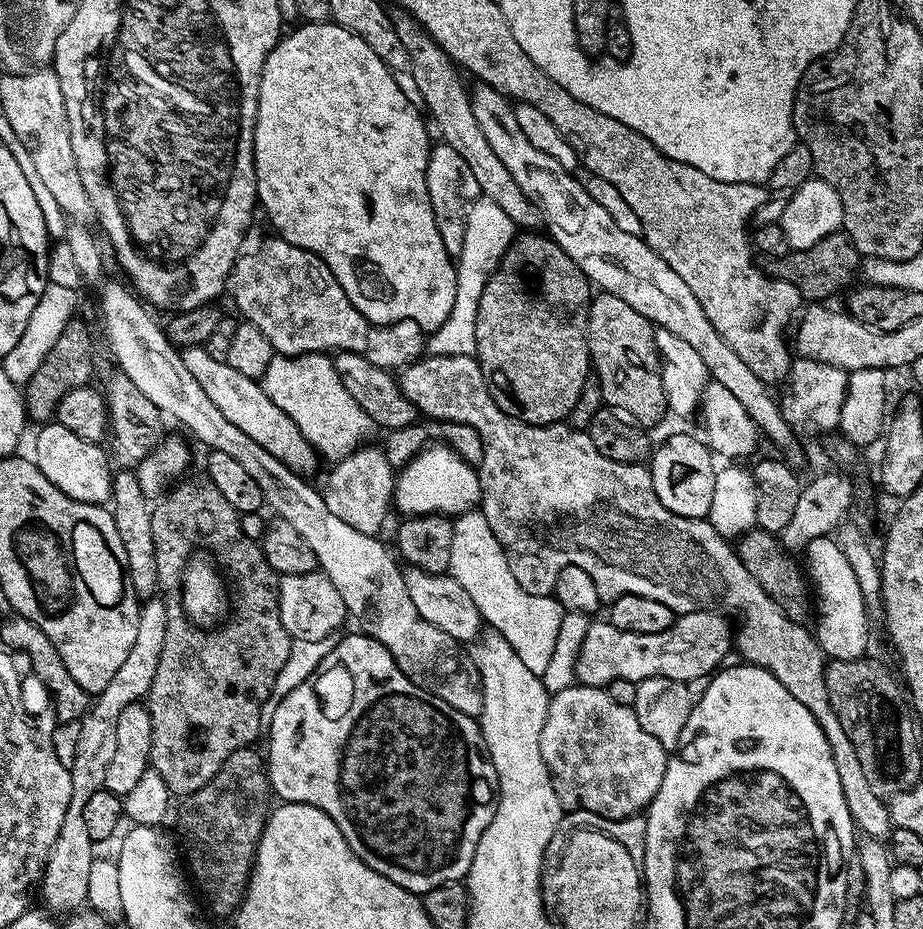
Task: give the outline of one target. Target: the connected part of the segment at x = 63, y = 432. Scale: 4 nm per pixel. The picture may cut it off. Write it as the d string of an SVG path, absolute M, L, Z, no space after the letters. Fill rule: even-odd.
M55 420L41 425L40 432L36 436L34 442L34 461L42 474L60 488L68 497L80 501L82 503L105 505L111 501L112 496L112 478L114 475L113 469L110 470L108 458L103 447L100 444L90 443L86 439L79 438L78 435L67 430L66 426L62 426Z

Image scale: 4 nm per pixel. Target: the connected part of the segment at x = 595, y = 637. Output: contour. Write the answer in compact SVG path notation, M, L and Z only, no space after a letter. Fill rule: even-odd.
M716 610L685 612L658 634L623 632L604 618L597 624L596 621L589 623L586 636L576 650L575 679L586 687L602 689L607 689L615 680L639 682L655 676L685 682L703 681L725 663L724 655L734 648L733 629L728 629L727 622L719 615L721 613Z

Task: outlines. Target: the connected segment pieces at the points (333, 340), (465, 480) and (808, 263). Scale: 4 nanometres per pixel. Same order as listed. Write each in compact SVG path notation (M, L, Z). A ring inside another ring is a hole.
M273 238L257 252L241 255L230 277L230 292L247 323L258 326L270 346L282 356L308 352L335 354L366 350L368 319L338 286L328 263L288 240Z
M429 446L399 469L394 480L394 504L408 516L459 514L477 507L480 500L480 477L473 465L467 464L447 446Z
M841 230L831 232L822 238L822 242L814 242L814 246L806 250L789 250L785 256L775 257L771 264L771 275L777 280L793 284L805 301L824 302L827 296L842 291L844 287L847 289L853 283L851 280L861 271L862 257L860 251L852 245L848 233Z

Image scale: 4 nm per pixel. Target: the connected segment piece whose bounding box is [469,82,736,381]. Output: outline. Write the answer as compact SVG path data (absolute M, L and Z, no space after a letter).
M478 82L474 86L469 91L471 110L486 142L495 157L510 171L518 188L538 203L545 223L548 222L549 235L559 248L597 289L614 294L655 327L670 330L689 343L705 363L709 377L714 381L720 376L720 364L732 360L736 351L714 330L702 310L702 304L691 293L690 286L666 265L665 260L645 243L641 235L622 230L614 218L594 201L582 180L576 180L569 169L559 165L550 154L538 150L526 138L518 126L515 107L508 97L489 84Z

